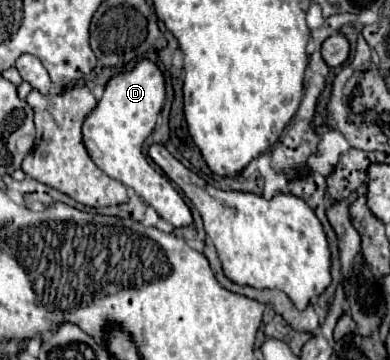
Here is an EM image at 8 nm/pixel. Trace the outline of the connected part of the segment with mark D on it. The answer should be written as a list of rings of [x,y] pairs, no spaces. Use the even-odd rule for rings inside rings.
[[[143,58],[131,70],[115,74],[97,102],[97,106],[87,114],[83,122],[83,142],[91,160],[111,178],[133,188],[157,214],[173,226],[191,224],[191,210],[173,188],[171,180],[155,170],[141,152],[145,138],[153,132],[157,114],[165,100],[165,78],[155,62]]]

